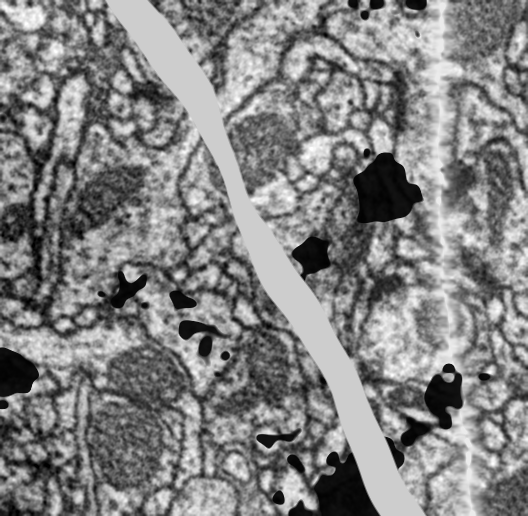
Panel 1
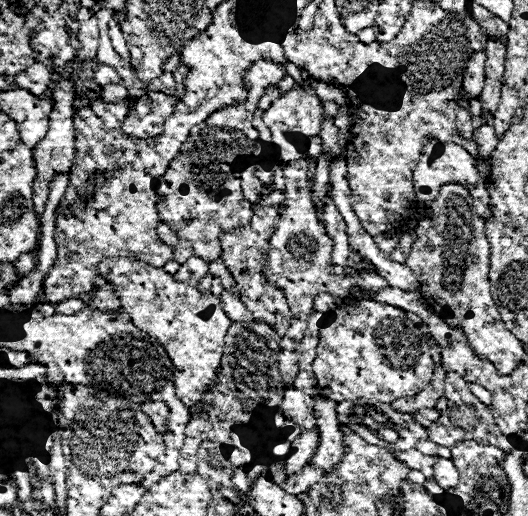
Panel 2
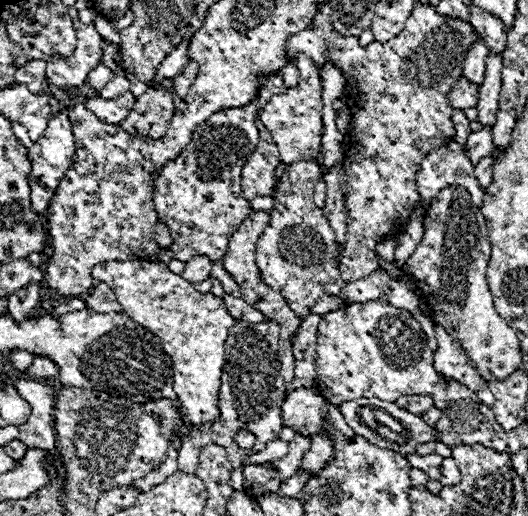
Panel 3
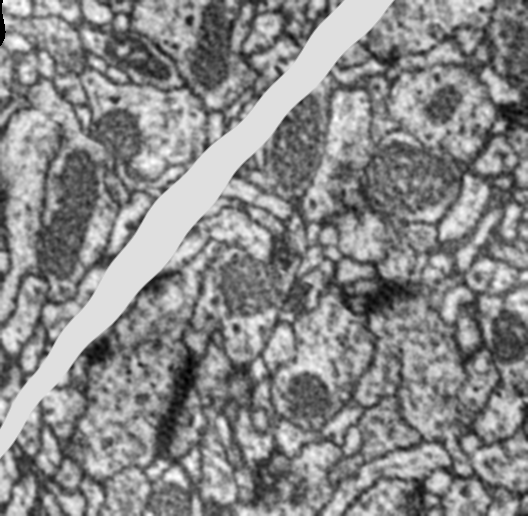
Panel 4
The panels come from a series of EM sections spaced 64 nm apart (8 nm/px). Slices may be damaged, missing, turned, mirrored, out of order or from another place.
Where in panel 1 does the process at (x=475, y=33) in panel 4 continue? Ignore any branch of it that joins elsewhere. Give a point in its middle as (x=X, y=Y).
(x=157, y=505)

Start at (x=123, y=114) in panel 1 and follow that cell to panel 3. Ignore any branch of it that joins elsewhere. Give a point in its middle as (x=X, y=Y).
(x=118, y=87)

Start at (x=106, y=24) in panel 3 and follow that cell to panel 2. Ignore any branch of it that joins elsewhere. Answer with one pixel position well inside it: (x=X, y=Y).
(x=118, y=40)

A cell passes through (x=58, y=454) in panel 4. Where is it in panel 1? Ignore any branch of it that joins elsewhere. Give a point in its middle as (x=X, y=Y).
(x=520, y=41)

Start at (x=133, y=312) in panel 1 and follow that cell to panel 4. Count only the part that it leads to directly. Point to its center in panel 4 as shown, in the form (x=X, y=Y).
(x=420, y=236)

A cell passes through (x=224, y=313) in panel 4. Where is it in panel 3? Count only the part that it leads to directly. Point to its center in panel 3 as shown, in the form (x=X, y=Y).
(x=297, y=255)

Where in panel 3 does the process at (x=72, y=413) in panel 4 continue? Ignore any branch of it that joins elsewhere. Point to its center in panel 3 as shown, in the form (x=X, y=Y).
(x=464, y=96)

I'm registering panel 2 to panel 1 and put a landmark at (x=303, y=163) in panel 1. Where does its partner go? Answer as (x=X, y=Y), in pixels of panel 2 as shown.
(x=257, y=181)

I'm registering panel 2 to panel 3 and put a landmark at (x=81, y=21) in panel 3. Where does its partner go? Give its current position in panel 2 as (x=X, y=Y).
(x=81, y=21)

